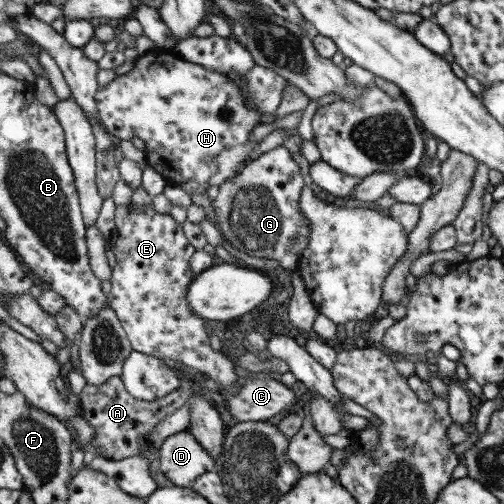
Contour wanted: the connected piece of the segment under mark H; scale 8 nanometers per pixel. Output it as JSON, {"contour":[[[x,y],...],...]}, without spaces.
{"contour":[[[154,47],[144,55],[137,57],[134,67],[128,72],[122,75],[116,75],[115,78],[105,85],[103,89],[98,91],[97,94],[99,115],[101,116],[101,123],[105,124],[107,131],[115,137],[117,141],[120,140],[133,140],[133,138],[140,138],[145,142],[145,157],[149,165],[166,180],[168,184],[181,185],[181,187],[187,190],[187,193],[198,193],[206,196],[207,190],[211,186],[221,186],[223,181],[227,179],[235,178],[235,175],[239,175],[243,168],[247,166],[247,163],[251,162],[249,158],[250,154],[258,153],[258,142],[253,145],[249,143],[249,132],[261,123],[261,113],[255,109],[251,109],[246,104],[246,93],[242,90],[240,82],[233,76],[229,76],[223,72],[215,72],[200,64],[193,64],[193,62],[183,58],[174,51],[164,50],[163,48]]]}

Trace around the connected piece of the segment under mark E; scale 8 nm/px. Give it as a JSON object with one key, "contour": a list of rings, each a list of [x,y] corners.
{"contour":[[[134,203],[116,205],[114,210],[115,230],[109,246],[114,252],[117,266],[112,273],[112,291],[108,298],[111,308],[118,313],[119,320],[128,332],[134,351],[143,352],[161,360],[177,360],[185,366],[203,373],[225,386],[237,386],[242,378],[235,374],[235,366],[225,353],[215,352],[211,338],[207,334],[205,319],[191,309],[187,299],[190,288],[197,274],[191,268],[192,257],[196,254],[195,246],[187,239],[184,226],[179,224],[170,213],[159,213],[154,205],[141,208]]]}

